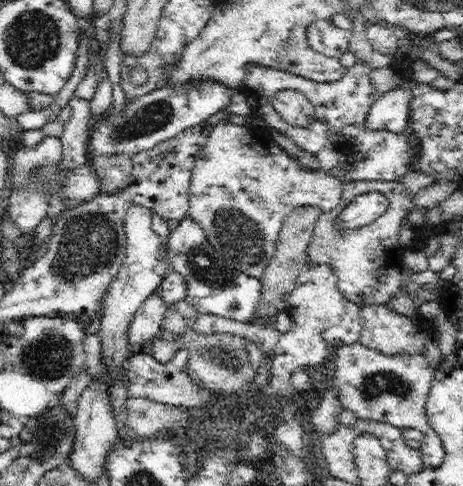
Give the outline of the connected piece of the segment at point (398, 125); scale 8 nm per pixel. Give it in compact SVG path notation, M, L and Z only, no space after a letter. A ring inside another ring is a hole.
M399 87L382 94L369 108L365 127L400 133L406 130L409 121L411 87Z

